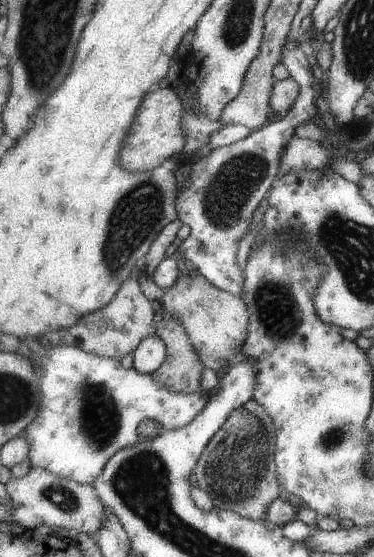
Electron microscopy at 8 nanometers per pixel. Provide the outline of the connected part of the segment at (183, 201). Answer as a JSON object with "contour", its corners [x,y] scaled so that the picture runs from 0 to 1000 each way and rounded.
{"contour":[[[767,66],[757,72],[746,111],[767,124],[773,138],[799,154],[794,180],[762,208],[743,215],[730,214],[682,235],[671,235],[650,251],[623,255],[612,262],[575,266],[537,287],[508,291],[511,305],[495,327],[484,330],[476,355],[468,359],[473,391],[505,408],[505,424],[484,433],[463,456],[436,463],[409,487],[409,506],[430,521],[441,522],[463,512],[468,470],[484,463],[484,467],[505,467],[524,487],[575,517],[612,524],[623,531],[642,531],[655,504],[644,481],[628,474],[636,436],[655,422],[676,379],[693,370],[709,346],[730,336],[743,318],[751,273],[783,248],[797,226],[845,206],[842,180],[866,169],[858,151],[837,144],[821,95],[810,83],[789,75],[789,66],[786,70]]]}

